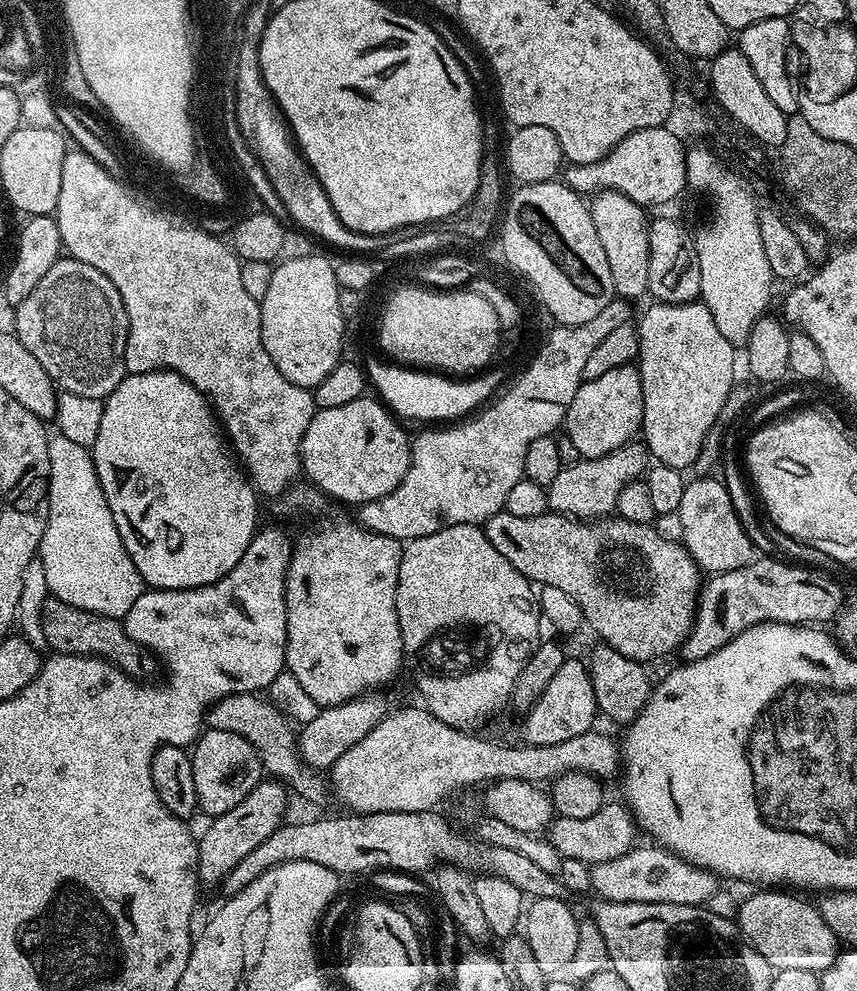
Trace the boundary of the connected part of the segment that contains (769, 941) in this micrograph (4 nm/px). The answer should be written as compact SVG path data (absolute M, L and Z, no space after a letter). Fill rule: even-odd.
M756 890L753 896L739 901L734 917L740 935L748 941L776 972L806 970L817 974L831 966L838 955L834 930L826 926L819 907L799 900L799 895L784 890ZM792 895L792 896L787 896Z

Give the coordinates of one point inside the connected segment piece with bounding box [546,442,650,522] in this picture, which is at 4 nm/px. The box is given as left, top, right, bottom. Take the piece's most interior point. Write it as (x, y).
(586, 490)

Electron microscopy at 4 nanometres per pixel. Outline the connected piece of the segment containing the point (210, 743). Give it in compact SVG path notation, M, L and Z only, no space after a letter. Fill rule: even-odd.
M205 729L193 743L190 758L196 802L199 811L205 812L208 818L234 810L234 806L238 806L238 802L242 802L264 776L256 750L244 737L232 732Z

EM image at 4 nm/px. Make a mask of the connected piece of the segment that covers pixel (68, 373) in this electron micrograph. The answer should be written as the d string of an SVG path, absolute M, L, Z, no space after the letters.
M61 258L54 262L54 266L50 266L50 270L46 270L46 278L42 278L42 282L38 282L38 286L34 286L34 290L30 290L23 302L15 305L15 329L14 333L21 340L22 345L38 358L38 362L42 364L46 374L49 375L57 389L72 394L81 395L85 398L94 398L103 401L117 386L120 385L125 378L124 371L124 355L126 354L126 338L128 337L128 319L126 318L126 306L122 306L122 294L118 294L118 286L114 286L114 282L110 282L110 278L106 278L106 274L102 274L102 270L98 270L94 266L86 266L86 262L74 260L71 258Z

